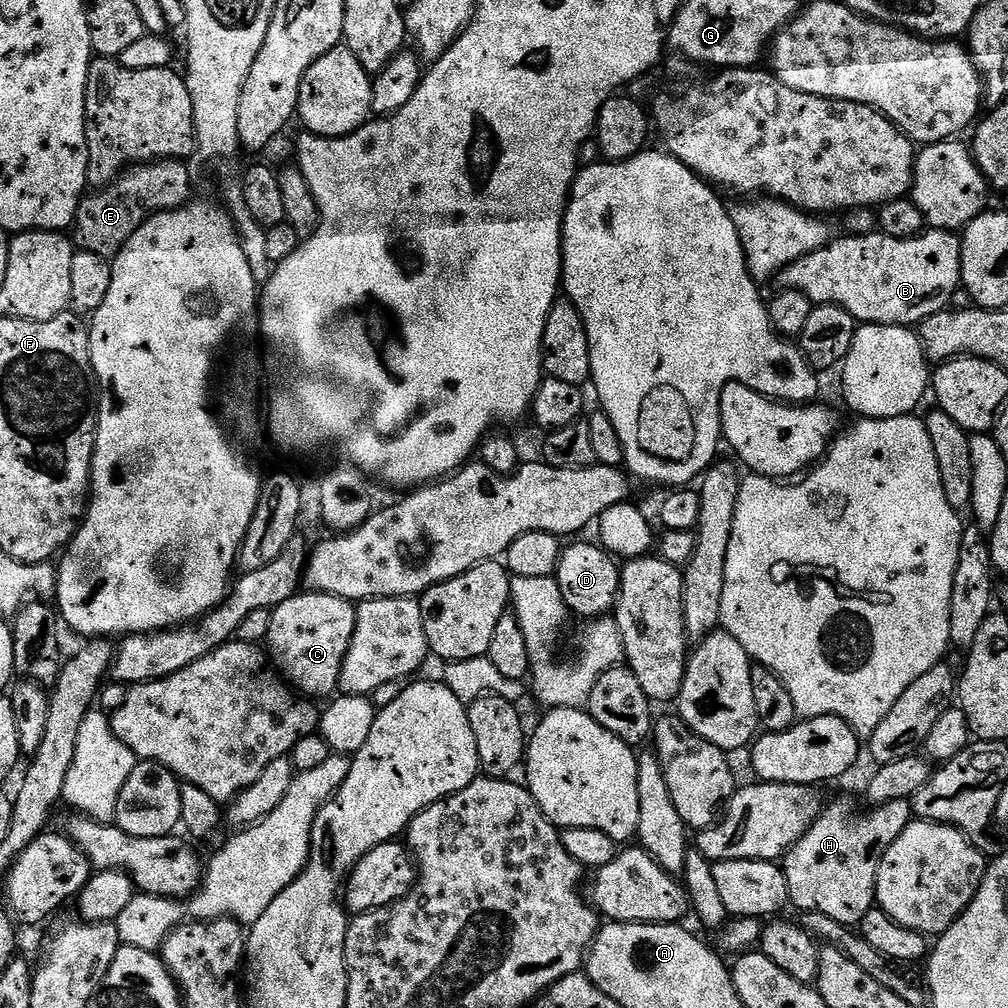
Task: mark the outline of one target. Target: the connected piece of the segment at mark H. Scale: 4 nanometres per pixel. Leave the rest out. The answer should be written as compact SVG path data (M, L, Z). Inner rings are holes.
M836 800L833 804L831 801L814 822L814 826L810 826L804 837L783 857L782 867L793 909L800 908L801 913L826 914L826 918L834 918L834 922L859 926L862 918L866 918L866 914L877 907L878 866L886 850L894 846L894 838L898 838L898 834L902 834L902 830L906 830L906 826L912 823L914 813L911 800L886 802L868 811L872 812L859 812L848 800Z

